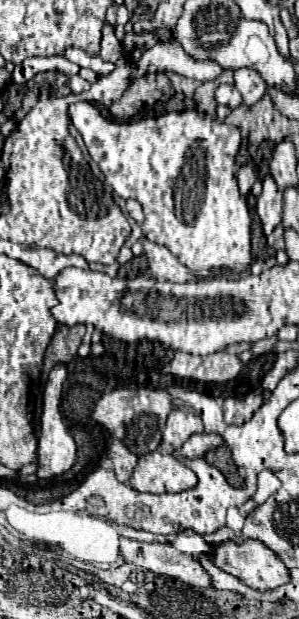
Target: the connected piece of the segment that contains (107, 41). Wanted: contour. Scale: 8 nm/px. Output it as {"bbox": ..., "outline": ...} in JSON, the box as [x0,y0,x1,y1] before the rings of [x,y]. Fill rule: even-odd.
{"bbox":[100,23,124,61],"outline":[[[104,23],[104,29],[102,29],[102,43],[100,43],[100,57],[102,61],[118,61],[120,57],[124,57],[124,49],[122,49],[122,43],[116,39],[114,35],[114,27],[110,23]]]}

